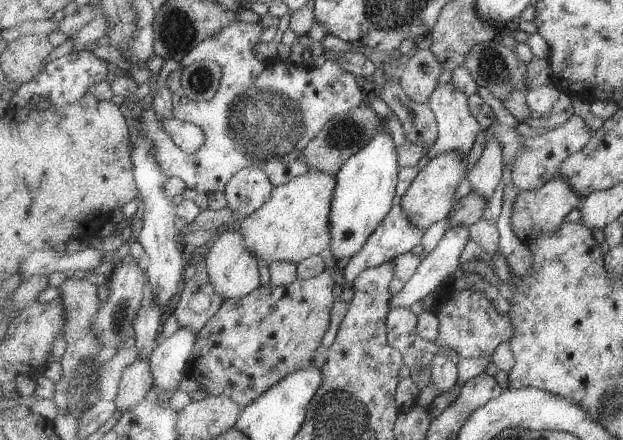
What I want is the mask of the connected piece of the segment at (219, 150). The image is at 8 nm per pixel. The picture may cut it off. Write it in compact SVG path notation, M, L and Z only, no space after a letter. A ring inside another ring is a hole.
M235 21L225 27L212 39L205 39L181 61L183 68L195 61L215 61L222 68L222 82L215 98L210 101L191 101L186 104L177 103L174 106L175 118L191 122L201 128L206 134L206 141L200 149L187 153L177 146L169 133L163 128L162 118L155 109L147 109L142 114L142 128L154 142L154 155L168 177L179 177L186 182L189 189L200 193L213 194L224 192L227 184L240 170L257 167L267 173L271 182L278 187L306 175L314 168L304 156L306 146L325 128L337 115L352 111L355 107L365 104L366 94L363 94L357 76L347 72L337 61L326 60L323 65L309 67L305 64L296 65L291 61L276 59L257 60L253 48L260 42L261 28L259 21L255 24Z

